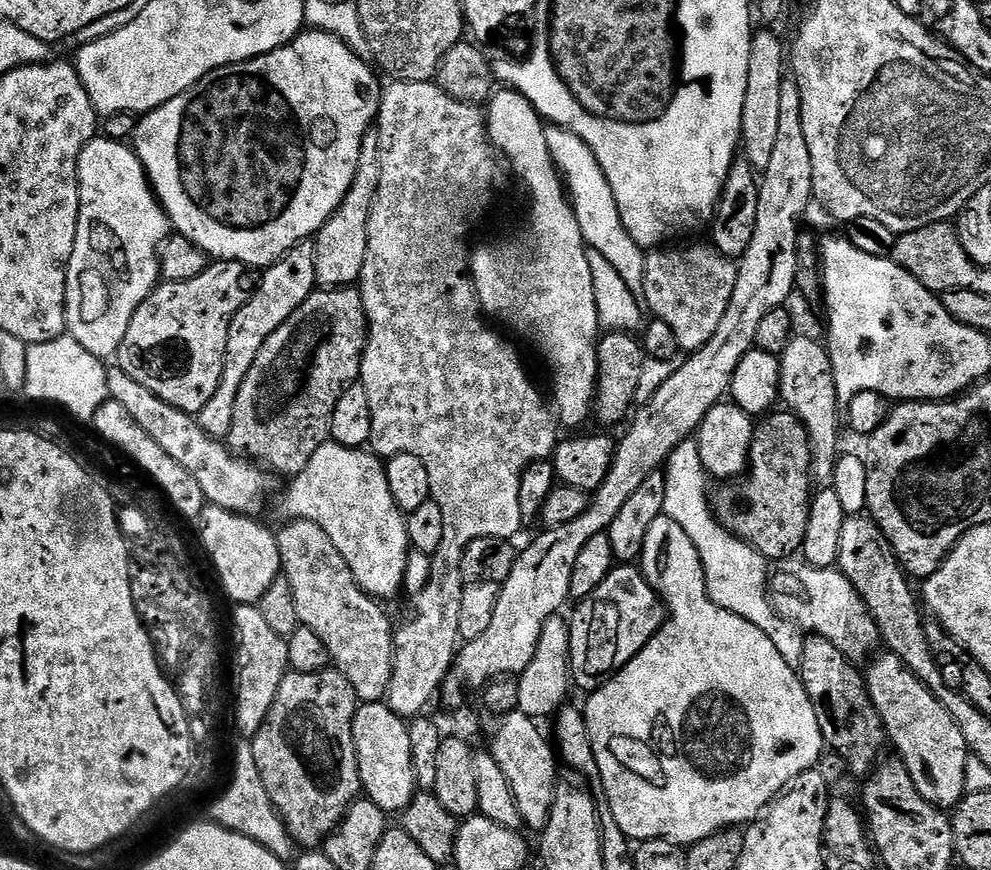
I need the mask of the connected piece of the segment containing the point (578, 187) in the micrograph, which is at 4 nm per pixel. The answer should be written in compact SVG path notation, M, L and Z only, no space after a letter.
M555 126L545 127L546 146L552 151L552 158L562 173L566 191L576 211L578 224L582 230L582 238L589 248L598 250L618 274L622 274L622 282L630 286L637 294L644 291L644 257L645 249L630 238L626 226L622 226L622 214L618 214L618 202L614 202L614 190L610 190L610 182L606 182L606 174L602 174L602 166L586 142L575 132Z

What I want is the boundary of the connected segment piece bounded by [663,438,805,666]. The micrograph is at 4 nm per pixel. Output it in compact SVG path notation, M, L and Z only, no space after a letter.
M695 439L684 440L673 450L672 455L666 461L666 475L668 482L665 490L663 515L670 517L674 522L678 522L678 526L682 526L682 530L686 530L690 542L694 542L704 567L709 598L722 610L726 610L730 614L738 614L742 618L746 618L746 622L754 622L754 626L758 626L758 630L762 630L762 634L766 634L766 638L770 638L770 642L774 642L774 646L778 646L778 654L782 654L782 658L786 658L788 664L799 665L800 657L804 654L805 637L796 625L780 617L776 612L776 607L772 605L770 599L770 567L768 568L769 561L764 553L757 552L743 538L727 532L723 524L716 519L713 505L710 503L710 492L708 496L708 482L710 480L700 458L700 445Z

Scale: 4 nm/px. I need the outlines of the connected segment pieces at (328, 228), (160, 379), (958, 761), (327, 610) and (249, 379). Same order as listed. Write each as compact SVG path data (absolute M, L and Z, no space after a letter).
M369 131L360 148L360 165L354 182L342 198L338 210L328 219L314 237L316 249L316 283L325 289L352 286L359 281L368 249L368 223L380 181L380 134Z
M219 261L209 265L198 278L186 282L164 282L159 285L144 302L136 307L135 319L122 338L115 363L134 382L142 382L162 402L189 414L203 413L213 403L216 388L221 387L220 379L224 373L226 342L230 334L230 324L238 310L247 303L252 290L249 271L245 265L232 261Z
M883 655L871 661L868 672L866 668L866 683L872 705L884 723L887 739L891 747L892 744L896 747L901 756L897 757L922 798L940 810L955 809L966 795L964 775L970 761L966 738L962 738L962 730L931 690L898 657Z
M303 518L293 521L278 532L276 545L283 575L294 590L301 625L322 638L331 663L355 686L361 701L383 701L392 676L394 624L380 609L383 607L360 589L346 558L326 538L326 530Z
M317 290L306 298L306 302L302 302L300 309L281 328L266 338L258 358L254 358L254 366L234 392L236 401L232 404L232 425L228 428L226 439L227 447L233 453L247 456L249 461L260 466L262 456L264 466L272 460L310 462L311 455L318 450L320 444L329 439L332 415L342 394L350 387L350 378L360 374L360 370L350 368L354 366L354 360L346 360L348 356L358 356L358 348L354 350L354 346L360 344L362 326L360 322L354 324L342 326L338 322L338 312L332 310L330 302L326 304L326 290Z

